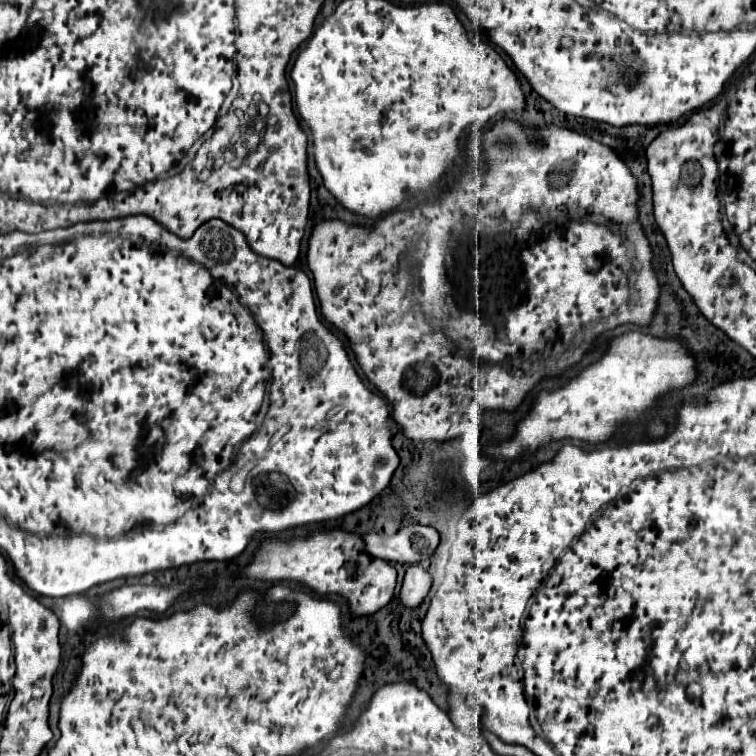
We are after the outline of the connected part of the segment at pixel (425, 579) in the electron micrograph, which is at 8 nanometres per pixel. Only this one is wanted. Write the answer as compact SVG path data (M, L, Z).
M411 565L405 573L403 587L399 593L399 601L407 609L415 609L423 603L429 589L431 589L431 575L427 573L427 569L423 569L421 565Z

